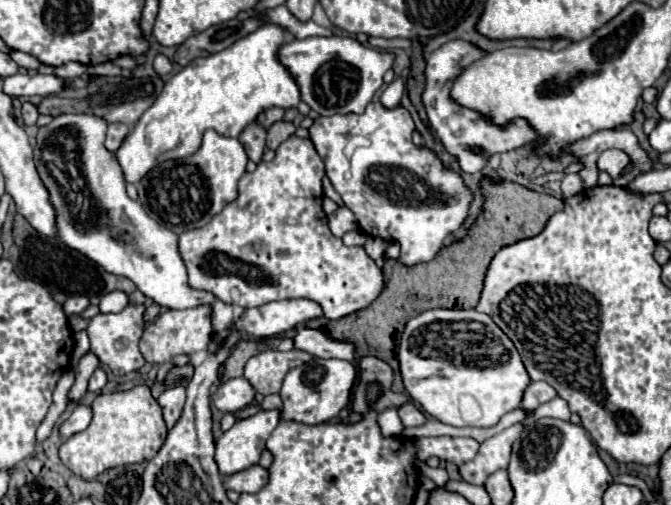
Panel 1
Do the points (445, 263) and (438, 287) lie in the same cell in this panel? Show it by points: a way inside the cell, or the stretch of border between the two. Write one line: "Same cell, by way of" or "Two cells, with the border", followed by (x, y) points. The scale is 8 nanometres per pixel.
Same cell, by way of (434, 275)

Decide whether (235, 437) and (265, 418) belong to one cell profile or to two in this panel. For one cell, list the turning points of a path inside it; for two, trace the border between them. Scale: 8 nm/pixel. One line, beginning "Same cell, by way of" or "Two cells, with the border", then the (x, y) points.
Same cell, by way of (249, 431)

